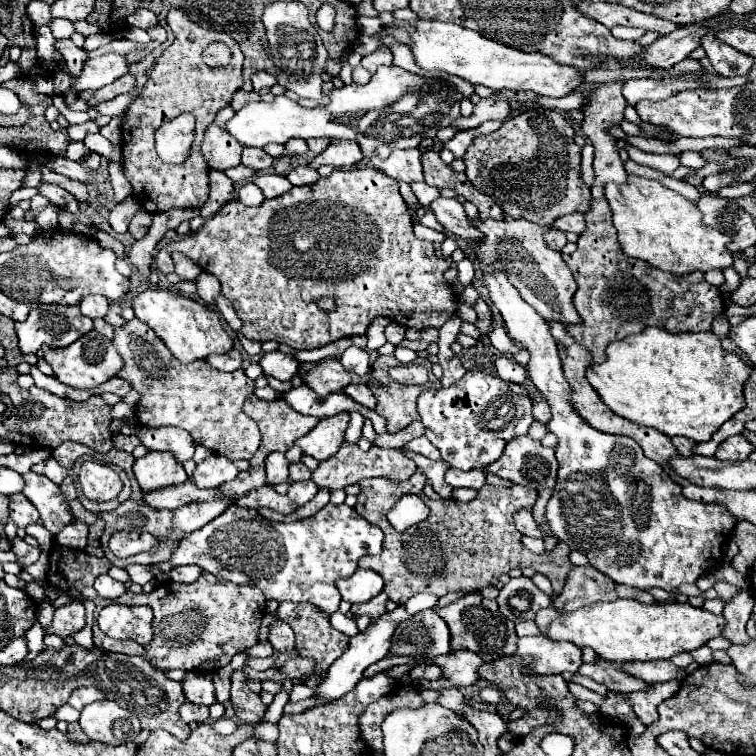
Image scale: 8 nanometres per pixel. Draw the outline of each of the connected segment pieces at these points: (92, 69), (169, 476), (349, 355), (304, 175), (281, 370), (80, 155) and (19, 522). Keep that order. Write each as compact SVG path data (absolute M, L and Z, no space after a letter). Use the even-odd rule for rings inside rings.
M104 54L104 56L96 56L86 60L82 74L76 78L74 88L78 92L86 92L86 90L98 90L106 84L112 84L114 80L118 80L120 76L128 74L130 64L126 62L124 54Z
M148 452L134 462L134 476L144 492L178 486L188 480L184 468L166 452Z
M350 346L342 356L340 356L340 364L352 372L352 374L358 374L362 378L368 380L368 374L370 374L370 362L368 362L368 352L358 348L358 346Z
M298 166L290 170L286 178L292 182L292 186L306 186L306 184L314 184L320 178L320 174L308 166Z
M282 350L276 352L266 352L258 360L260 368L264 370L266 376L278 378L278 380L290 380L298 372L298 360L290 354L284 354Z
M71 142L66 150L64 158L80 161L85 157L85 144L83 142Z
M18 492L14 496L10 496L10 518L14 520L14 524L18 528L26 528L32 522L38 522L38 510L32 506L32 502L28 502L28 498Z

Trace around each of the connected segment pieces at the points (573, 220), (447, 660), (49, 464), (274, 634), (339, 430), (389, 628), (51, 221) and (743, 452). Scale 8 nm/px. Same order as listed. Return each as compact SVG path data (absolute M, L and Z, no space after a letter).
M574 212L574 214L566 214L566 216L556 218L554 226L560 228L560 230L564 230L564 232L576 232L576 234L580 234L586 228L586 220L584 220L584 214Z
M452 650L444 658L434 658L434 664L442 668L444 679L423 683L421 689L464 688L478 684L478 668L482 666L482 658L472 654L470 650Z
M50 456L46 462L34 464L34 466L32 466L32 472L48 476L54 484L62 484L64 478L72 478L72 480L76 480L76 474L78 474L78 468L80 468L80 462L82 462L82 460L78 460L72 468L64 468L64 466L60 466L60 464Z
M274 622L272 626L270 626L270 636L268 636L268 640L270 640L270 644L274 646L274 650L276 652L282 652L282 654L294 654L296 650L296 646L294 646L294 632L292 632L292 628L284 622Z
M348 414L322 418L314 430L296 440L296 446L302 448L302 454L308 454L316 460L328 460L338 452L338 448L344 442L348 420L350 420Z
M400 606L400 608L396 608L394 612L386 612L384 616L380 616L380 622L370 624L370 626L366 628L366 632L362 632L362 634L358 634L358 636L352 636L348 650L328 668L326 676L318 682L314 698L316 698L316 700L330 700L330 702L332 702L332 700L338 700L338 698L346 696L348 692L352 692L352 690L356 688L356 684L360 682L360 678L364 676L364 670L366 670L370 664L374 664L374 662L378 662L378 660L382 660L382 658L386 656L396 624L402 622L402 620L408 620L408 618L410 618L410 614L404 610L404 606Z
M48 204L42 212L38 212L36 216L34 216L34 212L32 210L26 210L26 214L24 214L24 218L26 220L34 220L42 230L54 230L56 226L58 226L58 206L54 206L54 204Z
M730 436L726 438L718 450L716 450L716 458L718 460L746 460L750 456L750 452L754 450L754 446L744 438L744 436Z

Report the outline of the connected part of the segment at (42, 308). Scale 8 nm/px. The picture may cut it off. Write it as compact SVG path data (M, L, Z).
M40 304L28 314L26 322L16 322L16 334L20 340L22 354L36 354L42 346L66 348L68 344L76 342L90 330L92 330L92 318L86 318L78 306L62 306L62 304Z

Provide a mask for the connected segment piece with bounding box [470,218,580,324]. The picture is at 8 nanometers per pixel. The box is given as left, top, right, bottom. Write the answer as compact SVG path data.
M470 220L474 228L478 228L484 238L476 244L472 244L472 252L478 260L478 266L490 268L490 270L504 270L510 284L520 290L522 298L528 300L530 306L534 306L546 320L550 322L562 322L562 324L574 324L580 322L574 306L572 306L572 294L576 292L576 282L572 278L572 272L568 264L562 260L562 252L552 250L544 242L545 233L542 226L532 224L528 220Z

